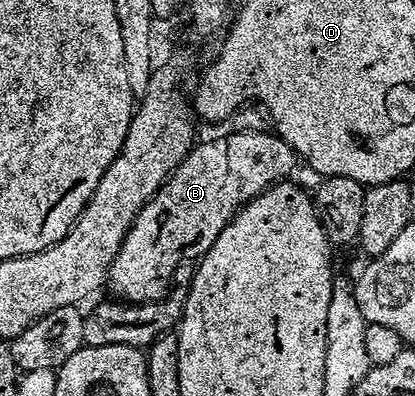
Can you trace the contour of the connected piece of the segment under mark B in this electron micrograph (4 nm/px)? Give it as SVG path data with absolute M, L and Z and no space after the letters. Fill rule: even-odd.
M272 130L233 131L230 135L221 135L206 143L198 142L189 150L187 157L183 157L180 165L165 178L165 184L149 198L147 205L139 209L127 229L125 240L121 242L119 253L109 266L108 290L113 290L118 300L129 305L144 305L164 299L170 294L169 282L180 269L181 263L188 259L196 260L207 249L211 249L215 237L231 222L233 216L259 192L272 187L274 183L288 180L297 163L297 152Z

